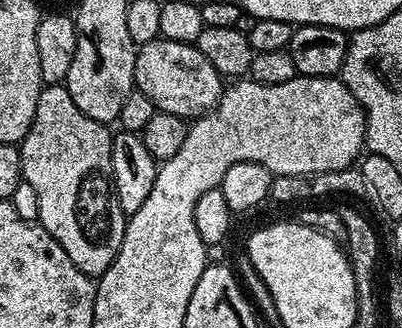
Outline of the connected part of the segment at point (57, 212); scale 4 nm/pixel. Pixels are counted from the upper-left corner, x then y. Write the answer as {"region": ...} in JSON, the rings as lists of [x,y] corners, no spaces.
{"region":[[[47,84],[36,102],[32,126],[20,145],[22,179],[38,195],[37,223],[48,230],[48,234],[52,234],[60,246],[64,246],[64,254],[68,254],[79,270],[91,278],[103,276],[108,266],[112,266],[126,233],[128,216],[120,210],[112,183],[113,141],[111,129],[96,122],[96,118],[88,118],[88,114],[84,114],[84,110],[72,102],[72,94],[68,94],[62,84]]]}

